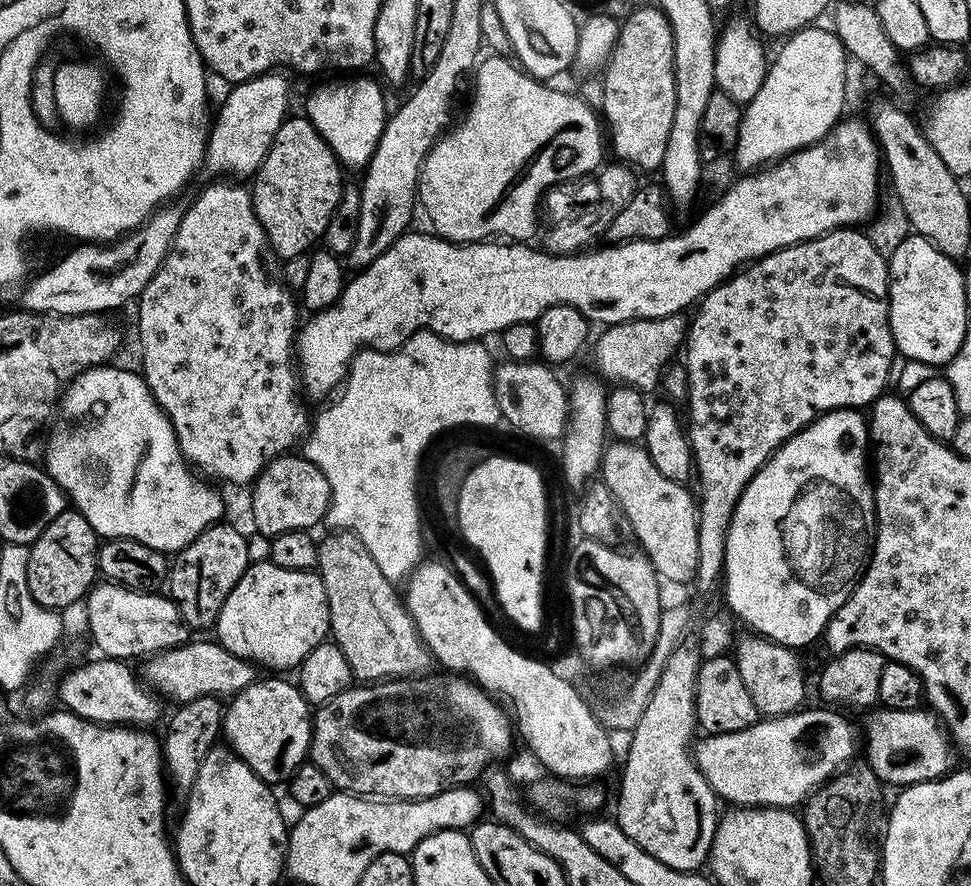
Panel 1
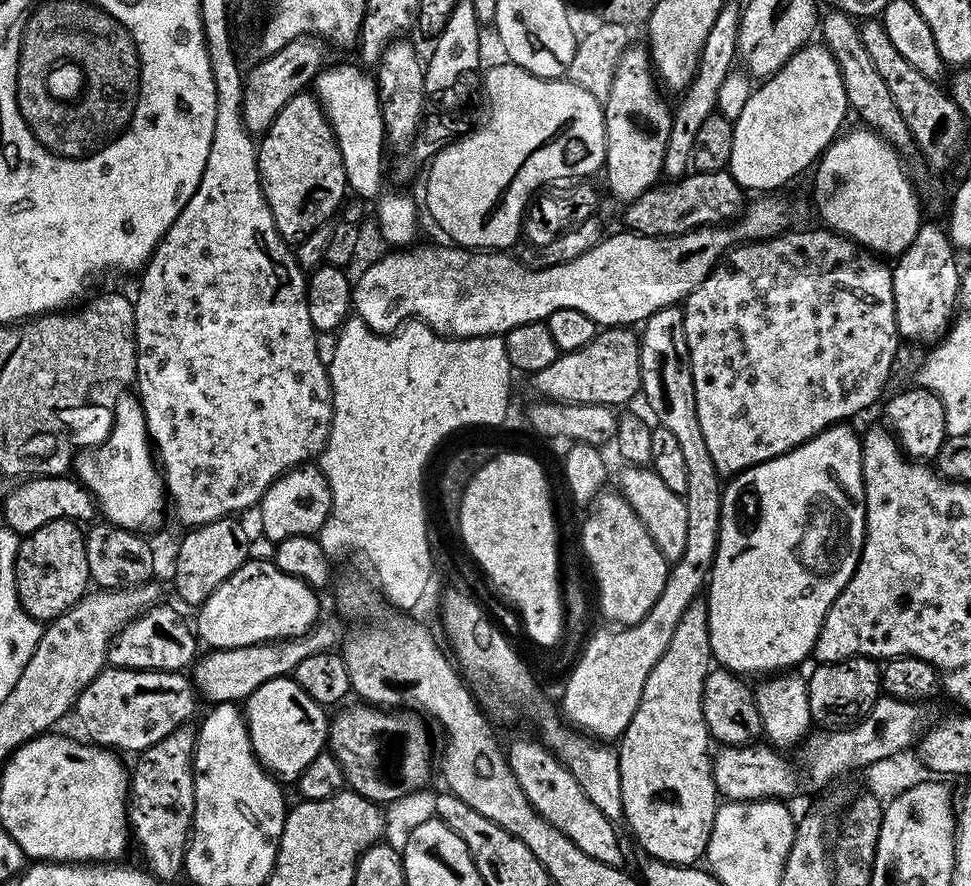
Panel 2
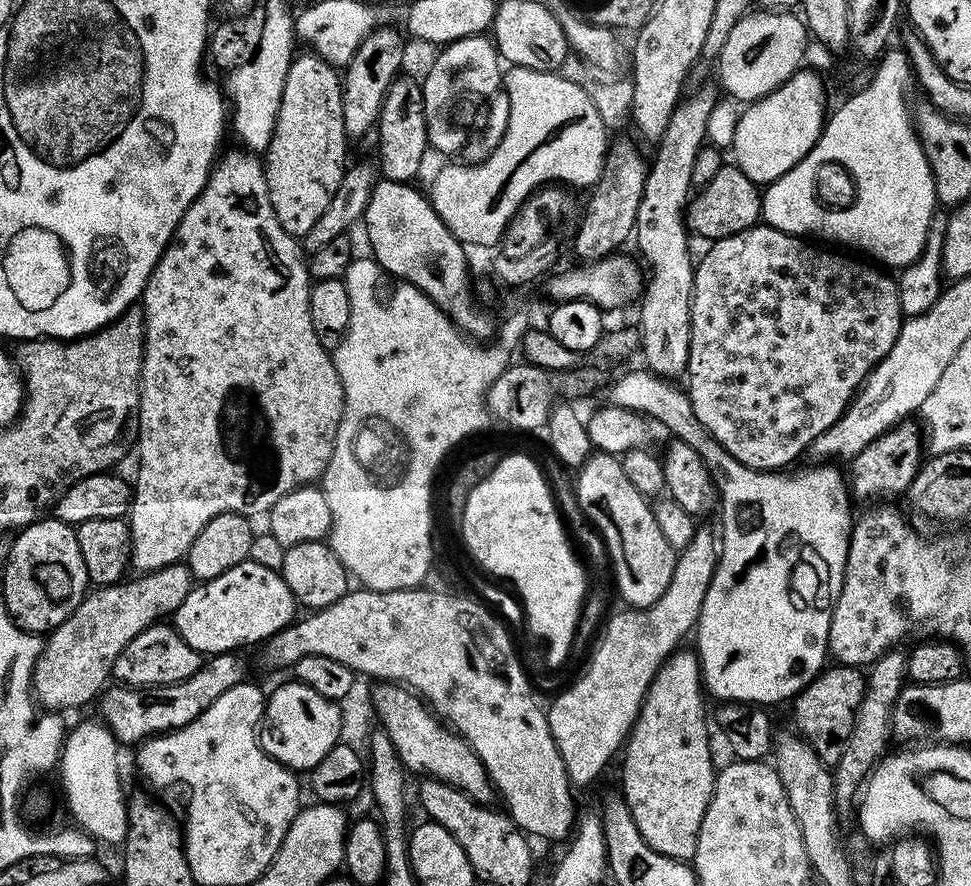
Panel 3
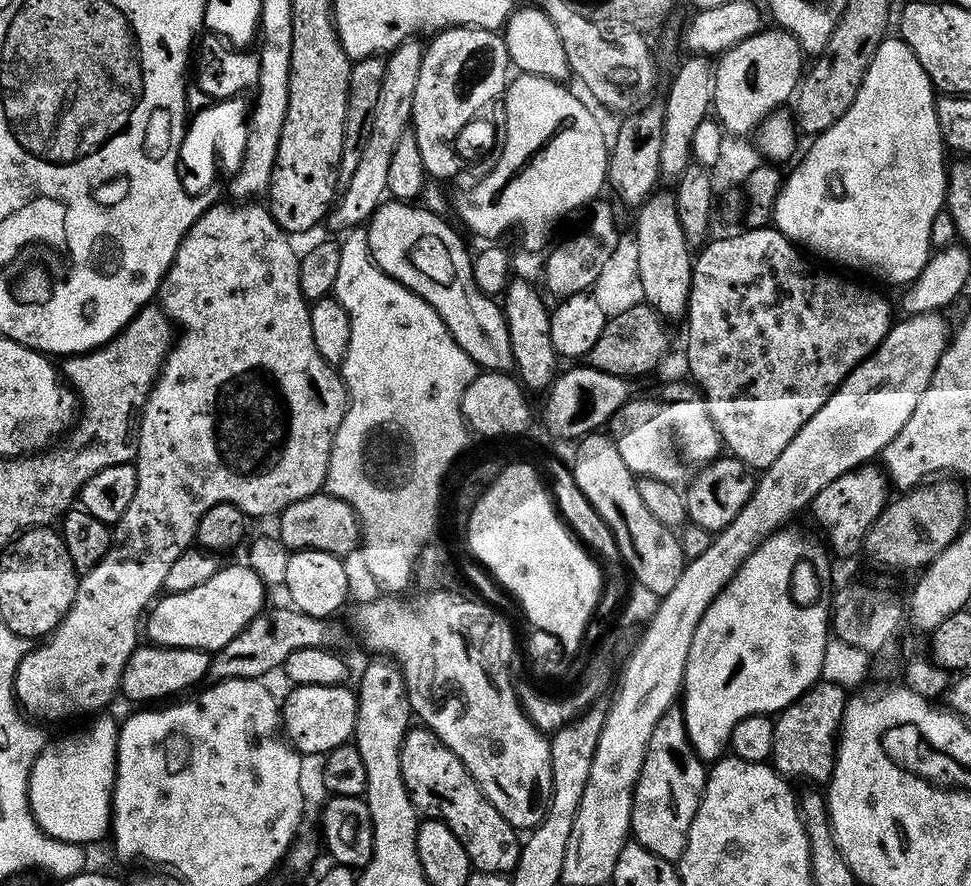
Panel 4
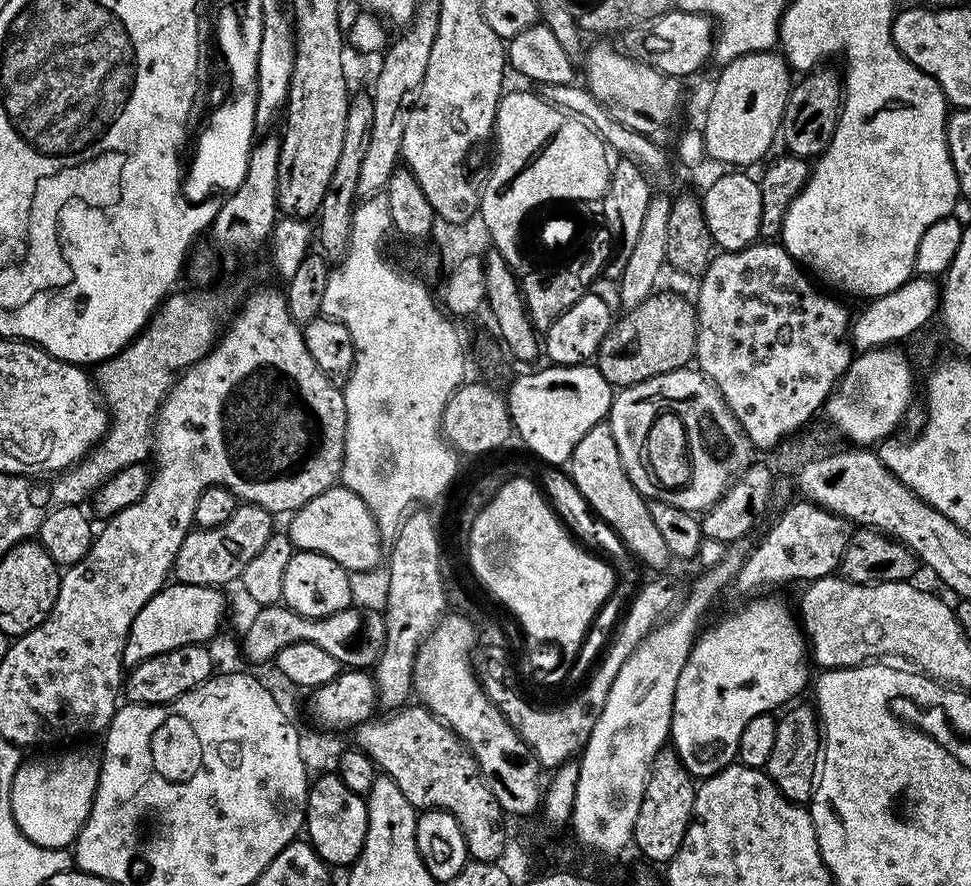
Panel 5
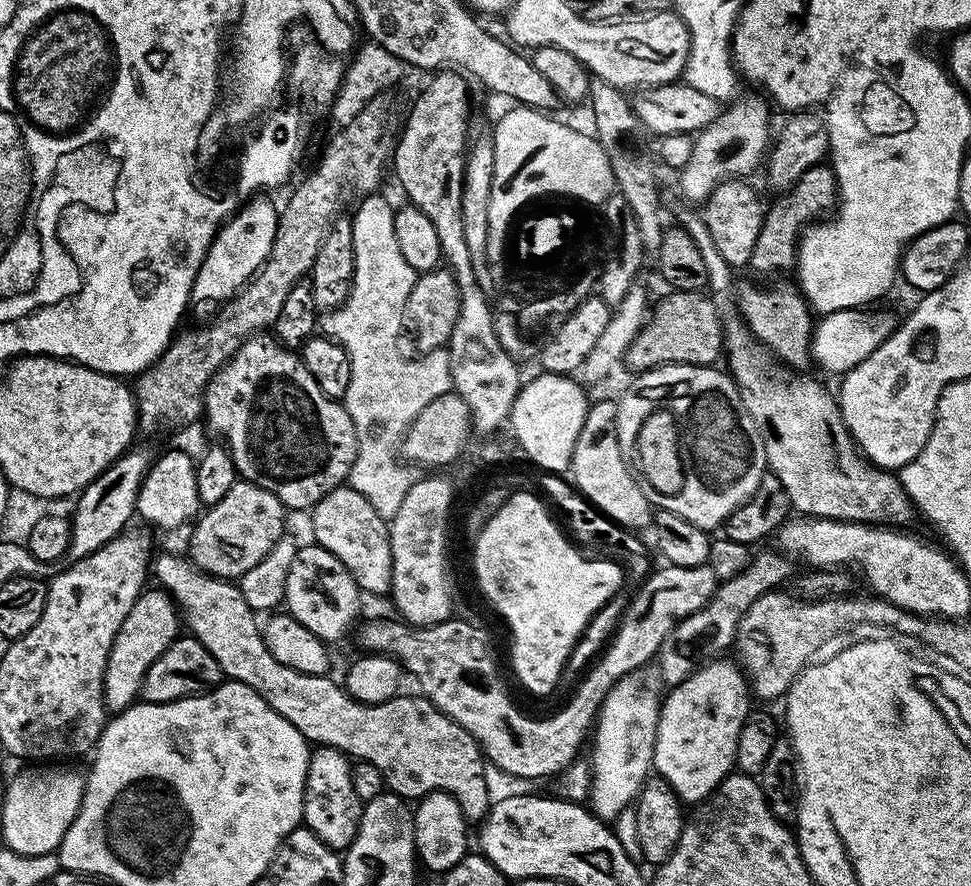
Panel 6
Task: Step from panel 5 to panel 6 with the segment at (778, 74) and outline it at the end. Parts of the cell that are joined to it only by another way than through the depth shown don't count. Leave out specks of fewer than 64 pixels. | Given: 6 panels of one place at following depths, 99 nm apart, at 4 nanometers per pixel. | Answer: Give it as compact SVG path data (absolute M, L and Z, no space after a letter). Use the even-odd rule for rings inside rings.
M744 96L741 100L735 100L731 101L733 104L725 112L723 109L716 119L711 120L698 133L698 143L693 147L689 160L679 169L680 192L688 200L706 201L711 192L724 180L750 177L748 175L759 164L761 167L765 159L766 149L770 144L769 101L764 98L759 100L756 96Z

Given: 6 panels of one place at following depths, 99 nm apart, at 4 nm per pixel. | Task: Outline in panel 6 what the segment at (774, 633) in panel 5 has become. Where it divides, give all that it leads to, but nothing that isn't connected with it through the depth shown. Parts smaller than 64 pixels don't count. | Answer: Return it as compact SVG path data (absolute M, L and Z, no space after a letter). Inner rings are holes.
M717 658L700 665L681 684L663 697L658 718L658 734L654 742L652 766L655 775L665 780L685 805L695 806L716 791L730 775L736 762L738 734L750 711L750 685L739 665L728 658Z

